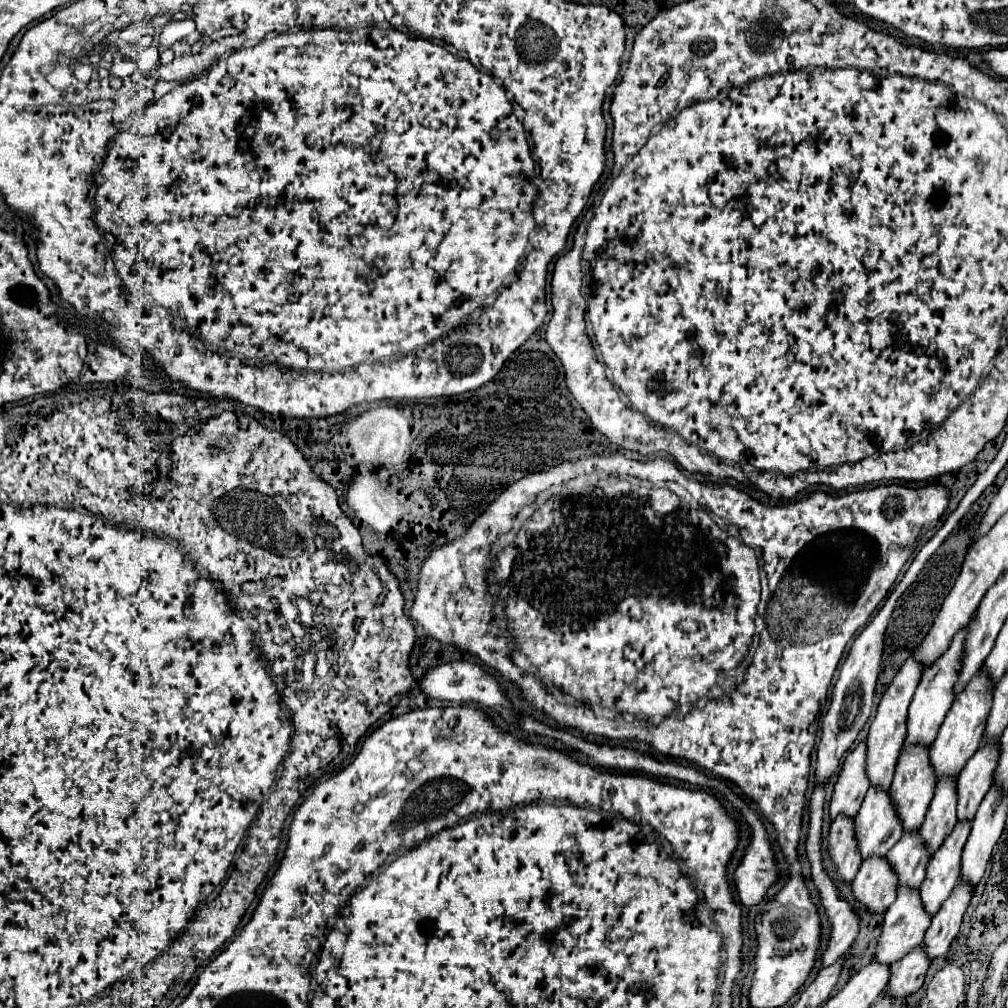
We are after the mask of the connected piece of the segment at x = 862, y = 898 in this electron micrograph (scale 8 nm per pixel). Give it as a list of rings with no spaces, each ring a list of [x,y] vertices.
[[[870,857],[862,863],[852,881],[854,901],[868,909],[868,913],[884,913],[896,899],[896,879],[886,857]]]

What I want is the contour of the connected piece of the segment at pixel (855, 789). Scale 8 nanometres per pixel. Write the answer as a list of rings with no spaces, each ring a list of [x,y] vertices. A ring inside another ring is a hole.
[[[862,741],[844,761],[842,771],[838,773],[838,781],[834,785],[832,801],[830,801],[830,821],[838,815],[846,815],[854,819],[868,791],[868,779],[864,773],[866,761],[866,743]]]

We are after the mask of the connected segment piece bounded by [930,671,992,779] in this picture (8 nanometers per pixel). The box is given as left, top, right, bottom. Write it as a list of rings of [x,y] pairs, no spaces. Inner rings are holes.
[[[978,671],[978,675],[974,675],[974,679],[966,685],[966,689],[954,699],[954,703],[938,731],[936,741],[930,747],[930,763],[932,763],[932,769],[938,779],[944,779],[944,777],[956,779],[956,775],[960,775],[962,767],[968,763],[968,759],[974,755],[974,751],[978,751],[978,747],[982,743],[982,733],[984,733],[990,705],[992,705],[990,683],[986,679],[986,673]]]

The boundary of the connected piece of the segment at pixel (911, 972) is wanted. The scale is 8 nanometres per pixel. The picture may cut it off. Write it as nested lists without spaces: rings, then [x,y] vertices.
[[[922,947],[910,951],[904,959],[900,959],[898,963],[892,963],[890,981],[884,989],[884,995],[894,1001],[912,995],[922,987],[928,967],[930,967],[930,961],[922,951]]]

